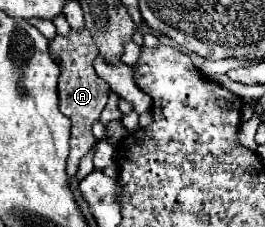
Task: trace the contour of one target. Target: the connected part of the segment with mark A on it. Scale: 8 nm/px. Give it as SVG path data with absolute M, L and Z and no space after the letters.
M70 30L68 36L56 34L56 38L50 42L50 54L60 58L60 78L58 78L58 96L60 96L60 112L70 118L72 122L72 136L70 136L70 156L66 162L66 174L74 176L78 170L80 160L90 152L90 148L96 144L96 138L92 134L92 124L100 118L100 112L104 110L108 102L108 84L96 76L92 62L98 56L98 48L94 46L94 40L90 38L90 32L84 30Z

